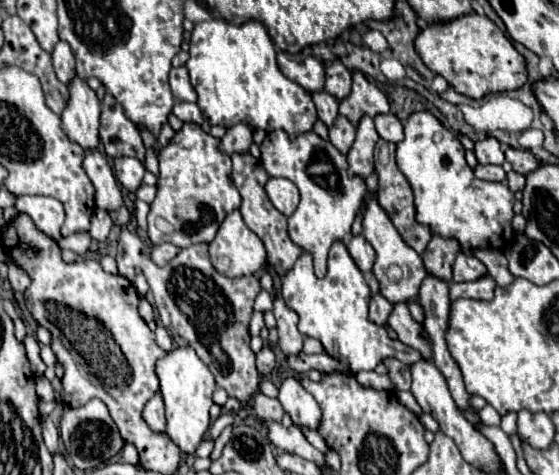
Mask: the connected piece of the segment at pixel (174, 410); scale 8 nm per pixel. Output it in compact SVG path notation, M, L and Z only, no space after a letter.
M192 348L170 350L166 358L158 360L156 372L160 378L160 394L166 402L166 434L184 454L194 454L210 426L208 410L212 406L212 394L216 390L214 376Z

